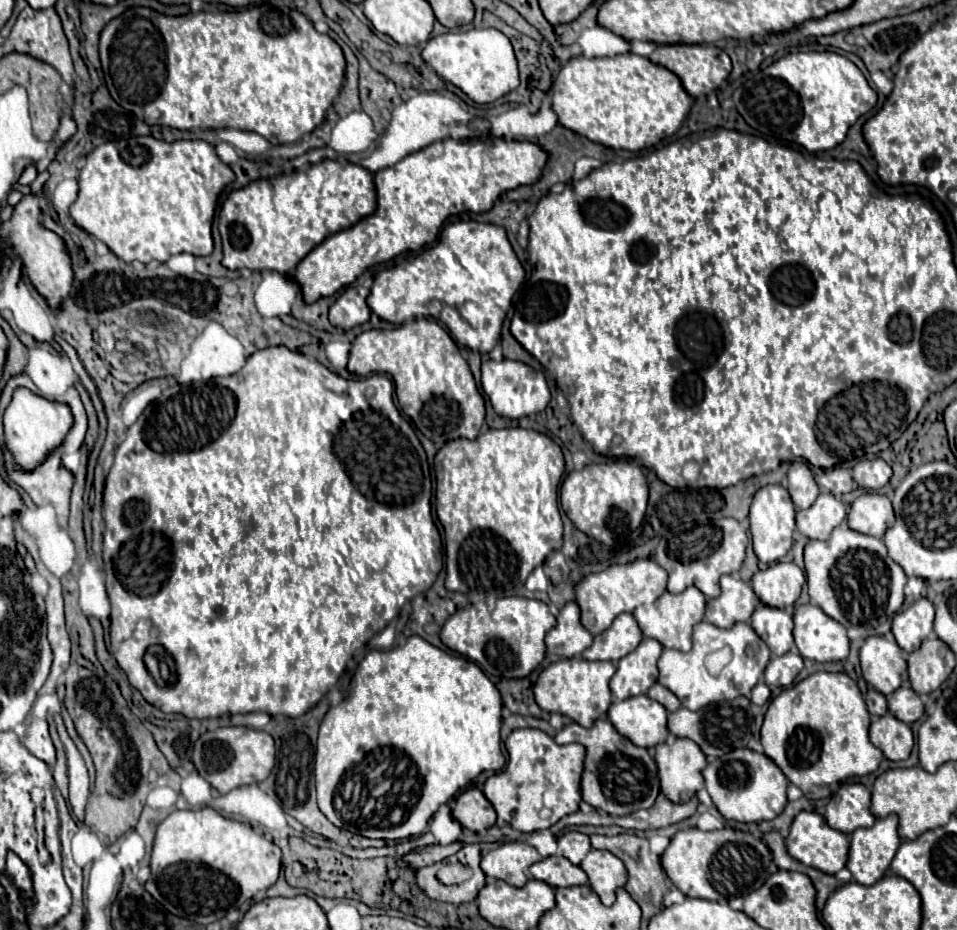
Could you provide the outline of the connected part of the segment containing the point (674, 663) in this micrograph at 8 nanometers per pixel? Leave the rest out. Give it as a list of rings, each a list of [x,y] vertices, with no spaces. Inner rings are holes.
[[[700,622],[694,626],[694,646],[690,652],[678,652],[678,650],[664,650],[658,660],[660,678],[658,682],[664,684],[670,692],[678,696],[684,708],[688,710],[700,710],[712,702],[732,700],[738,696],[750,696],[750,690],[760,680],[766,664],[770,660],[770,650],[766,642],[752,630],[750,624],[736,624],[730,630],[722,630],[712,626],[710,622]],[[728,646],[732,650],[732,660],[722,668],[720,674],[712,676],[706,666],[706,656],[714,652],[716,648]]]

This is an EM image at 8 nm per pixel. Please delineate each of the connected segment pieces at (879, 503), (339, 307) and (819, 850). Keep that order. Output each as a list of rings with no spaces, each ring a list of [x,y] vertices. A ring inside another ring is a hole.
[[[884,494],[858,496],[848,512],[848,526],[860,534],[882,538],[894,522],[892,502]]]
[[[348,286],[336,302],[330,306],[330,324],[350,330],[370,320],[370,308],[366,304],[370,290],[363,286]]]
[[[800,812],[796,818],[794,818],[794,824],[790,828],[790,834],[786,838],[786,846],[788,846],[788,854],[796,860],[800,860],[802,864],[806,866],[812,866],[820,872],[826,872],[826,874],[836,874],[838,870],[842,870],[848,862],[848,836],[838,832],[838,830],[832,830],[828,824],[826,824],[826,818],[820,816],[818,812]]]

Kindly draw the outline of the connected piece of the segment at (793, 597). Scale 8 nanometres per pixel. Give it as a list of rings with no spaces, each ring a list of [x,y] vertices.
[[[778,562],[752,576],[752,590],[760,602],[782,610],[800,598],[804,582],[806,576],[796,564]]]

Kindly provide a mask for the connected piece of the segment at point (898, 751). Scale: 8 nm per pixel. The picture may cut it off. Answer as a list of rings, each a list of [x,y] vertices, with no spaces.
[[[890,712],[876,718],[876,722],[872,722],[870,740],[892,762],[906,760],[912,752],[912,746],[914,746],[914,736],[912,736],[910,726],[900,722]]]

